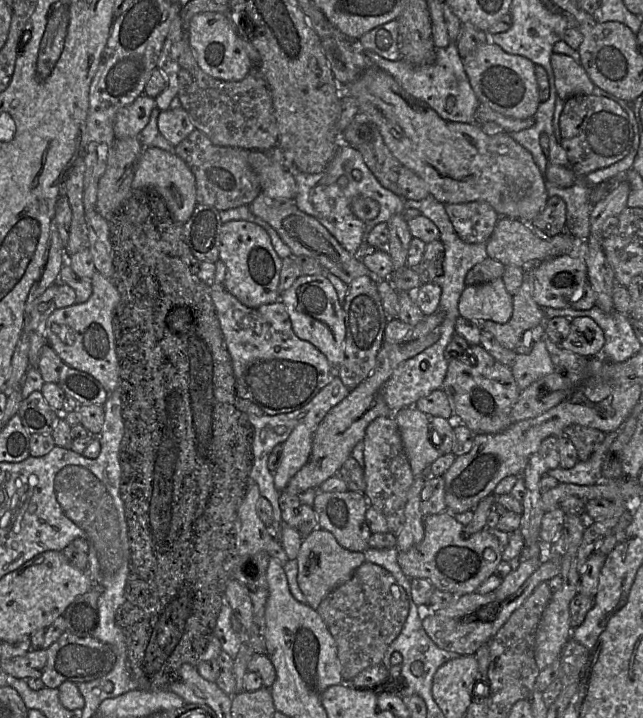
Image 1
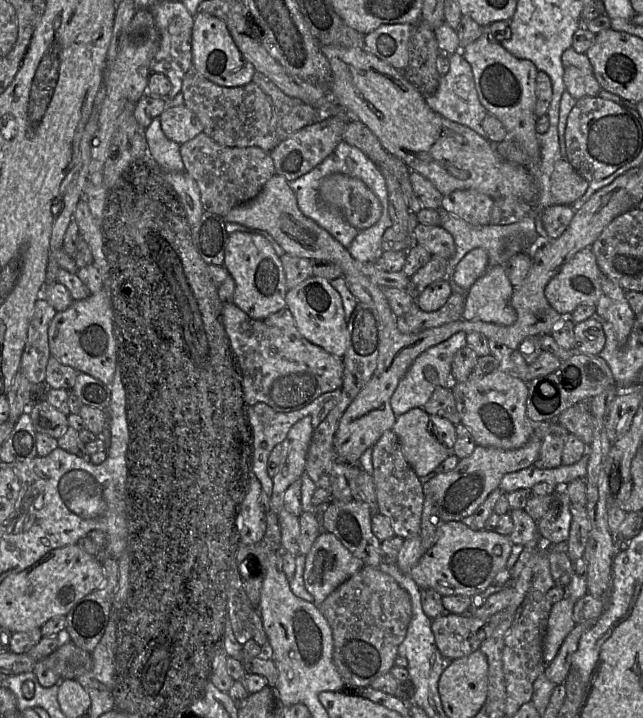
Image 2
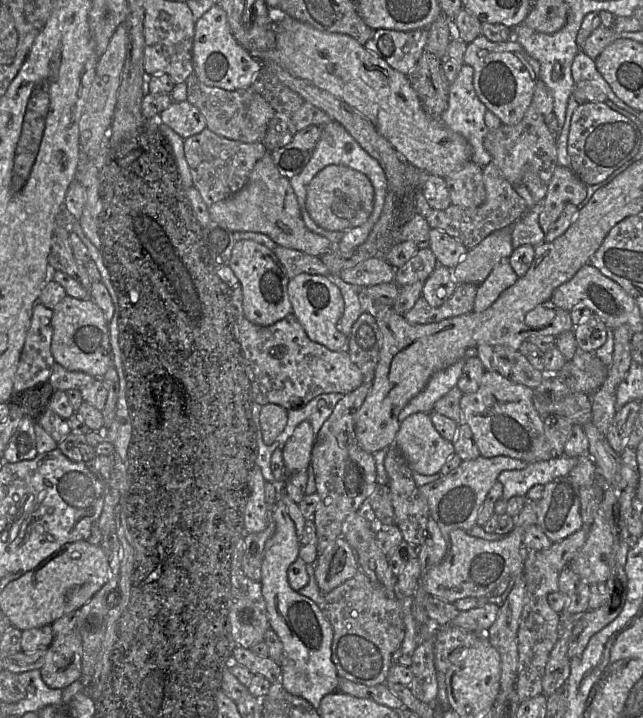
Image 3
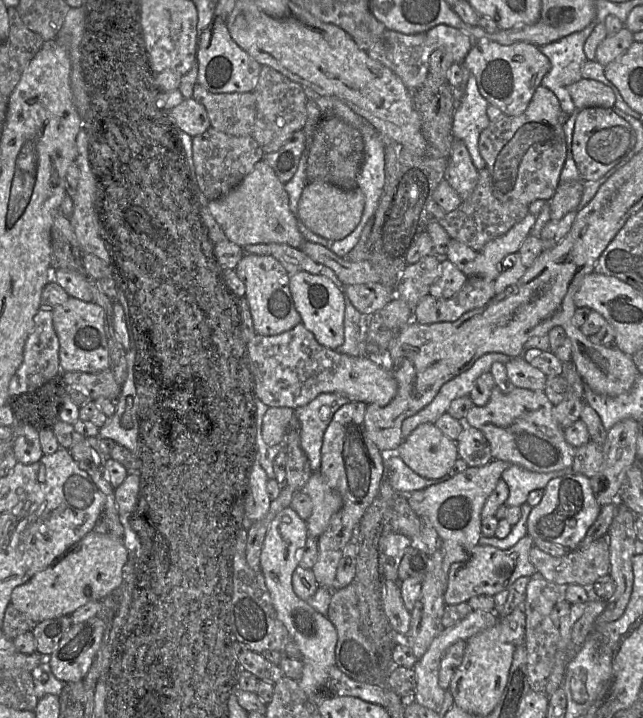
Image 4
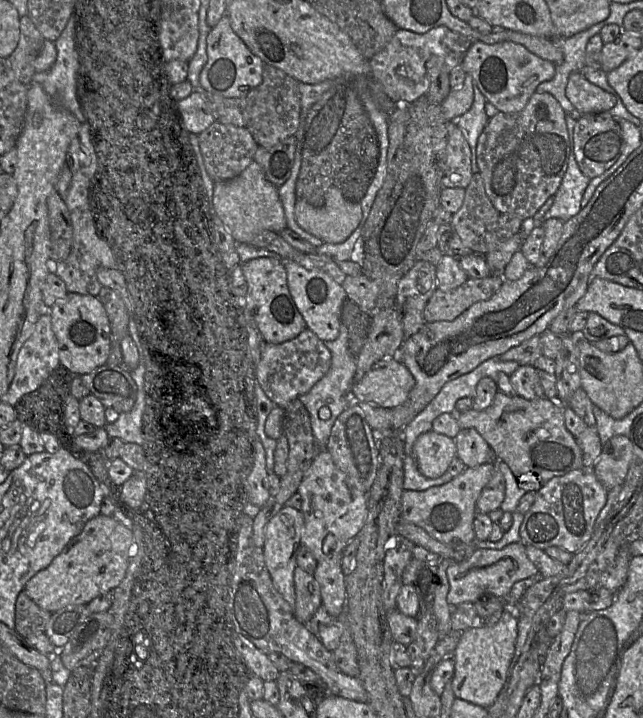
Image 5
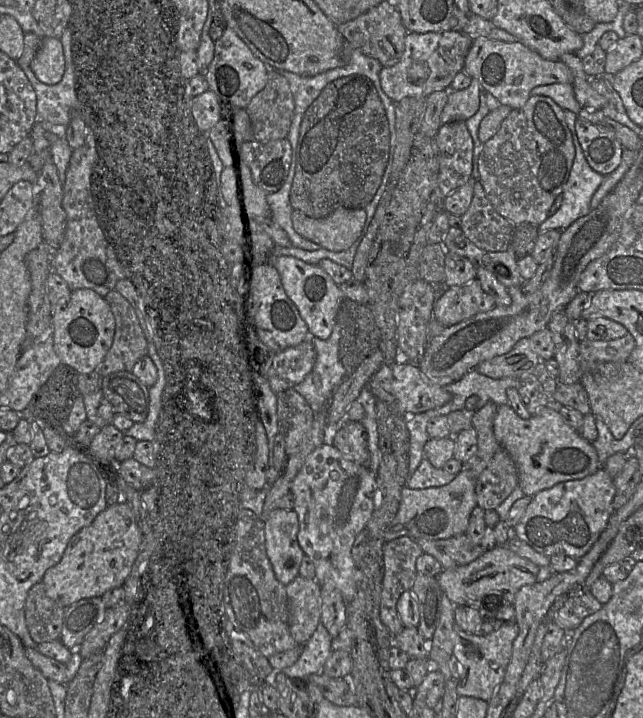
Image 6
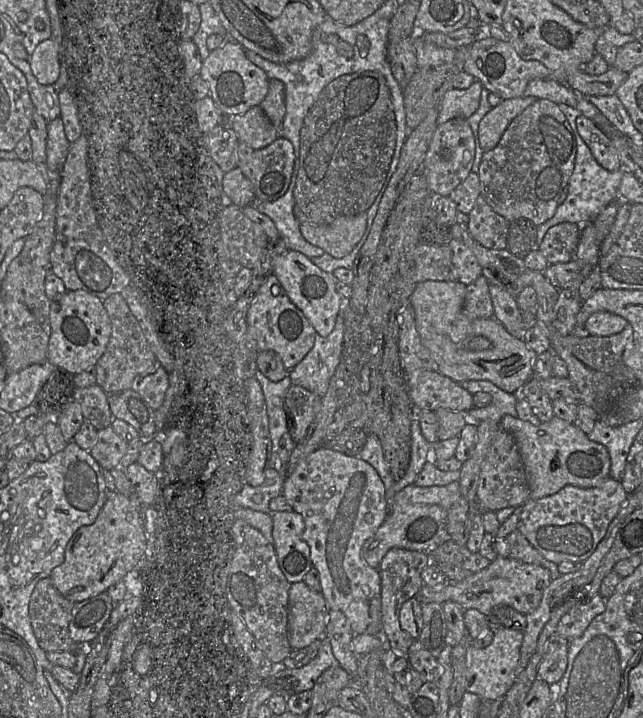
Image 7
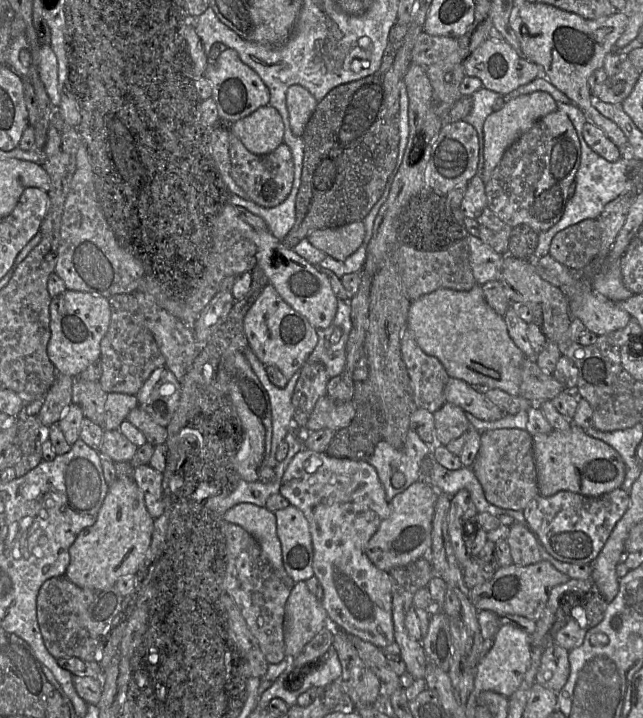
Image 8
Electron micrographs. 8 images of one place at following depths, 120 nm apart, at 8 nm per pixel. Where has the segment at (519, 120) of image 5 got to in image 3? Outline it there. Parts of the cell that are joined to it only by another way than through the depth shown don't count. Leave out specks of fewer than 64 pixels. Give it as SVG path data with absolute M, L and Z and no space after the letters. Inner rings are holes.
M538 80L532 101L522 120L516 125L501 124L495 130L489 130L484 139L484 148L491 155L493 163L503 177L513 186L523 183L524 167L532 166L541 180L548 185L553 171L558 165L557 135L547 125L547 117L553 112L553 95L549 87Z

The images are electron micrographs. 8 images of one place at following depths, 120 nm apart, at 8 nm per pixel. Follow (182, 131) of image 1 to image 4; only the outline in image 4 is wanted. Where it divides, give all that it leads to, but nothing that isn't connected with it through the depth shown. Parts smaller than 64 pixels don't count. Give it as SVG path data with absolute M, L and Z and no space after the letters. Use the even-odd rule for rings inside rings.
M193 97L184 99L168 114L175 127L192 137L202 134L211 126L206 108Z

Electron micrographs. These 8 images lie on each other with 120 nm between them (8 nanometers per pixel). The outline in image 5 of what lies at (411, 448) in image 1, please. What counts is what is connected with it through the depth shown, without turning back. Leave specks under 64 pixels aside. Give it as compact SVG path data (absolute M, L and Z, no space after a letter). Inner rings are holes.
M430 430L416 439L412 453L419 471L435 479L442 476L457 457L457 448L454 438Z

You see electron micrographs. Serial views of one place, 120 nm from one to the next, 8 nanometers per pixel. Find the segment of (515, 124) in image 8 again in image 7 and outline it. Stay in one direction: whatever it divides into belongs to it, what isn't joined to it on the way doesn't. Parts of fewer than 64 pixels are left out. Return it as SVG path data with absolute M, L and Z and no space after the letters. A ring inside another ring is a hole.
M517 97L502 100L480 120L478 137L483 153L493 149L510 122L525 108L538 100L535 97Z

